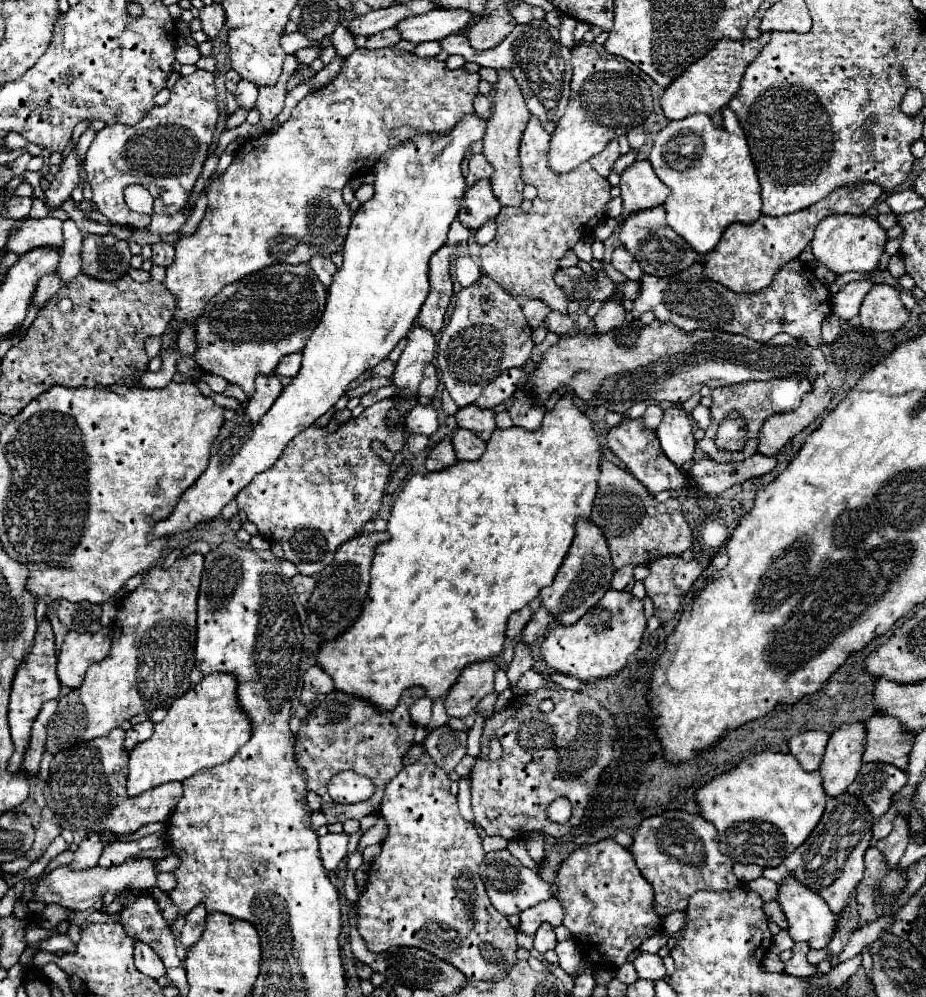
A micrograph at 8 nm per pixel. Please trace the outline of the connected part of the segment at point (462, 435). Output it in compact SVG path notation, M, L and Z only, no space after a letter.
M460 427L452 433L452 445L454 445L456 457L464 459L464 461L480 459L482 451L486 449L486 443L482 439L478 439L478 435L474 435L472 431L460 429Z

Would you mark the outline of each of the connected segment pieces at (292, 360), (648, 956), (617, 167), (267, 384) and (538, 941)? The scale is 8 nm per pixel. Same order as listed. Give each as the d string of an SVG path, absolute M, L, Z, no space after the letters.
M302 353L286 355L286 359L282 359L282 363L278 363L278 367L276 367L276 375L278 377L296 377L300 363L302 363Z
M640 953L634 961L634 967L636 967L636 973L640 979L662 979L666 975L666 969L664 969L664 963L662 963L662 957L660 955L654 955L654 953Z
M630 149L628 153L620 155L620 157L616 159L616 163L614 163L614 171L616 171L616 173L622 173L622 171L624 171L624 169L626 169L626 167L628 167L628 165L630 165L634 159L636 159L636 153L638 153L638 151Z
M258 375L256 377L256 391L246 407L246 415L250 417L252 423L260 421L260 417L274 405L274 401L282 393L282 389L284 387L276 375L270 375L270 377Z
M544 923L540 927L540 931L534 935L534 949L538 949L540 953L546 953L548 949L554 949L556 947L556 937L554 937L554 927L548 923Z

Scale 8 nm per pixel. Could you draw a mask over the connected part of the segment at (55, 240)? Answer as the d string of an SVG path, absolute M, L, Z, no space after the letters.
M54 217L44 219L20 219L18 229L14 229L6 241L6 251L14 251L16 255L24 255L26 251L42 245L62 247L62 221Z

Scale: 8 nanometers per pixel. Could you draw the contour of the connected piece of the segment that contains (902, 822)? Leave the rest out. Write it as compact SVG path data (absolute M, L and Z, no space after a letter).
M900 813L900 815L896 815L896 819L894 819L894 829L892 829L892 833L890 833L888 837L884 837L884 839L872 839L871 846L880 849L880 851L886 855L886 859L888 859L890 865L896 865L896 863L900 861L900 857L904 855L908 843L910 843L908 817L904 817L904 815Z

